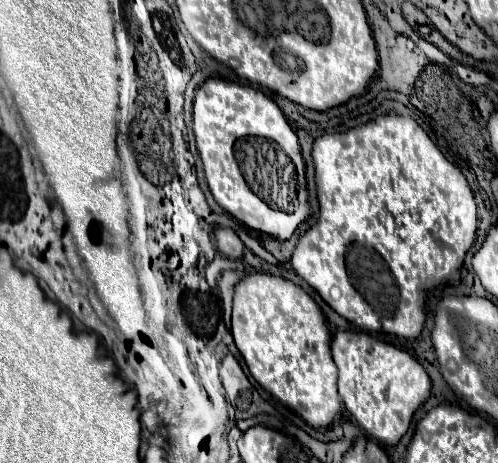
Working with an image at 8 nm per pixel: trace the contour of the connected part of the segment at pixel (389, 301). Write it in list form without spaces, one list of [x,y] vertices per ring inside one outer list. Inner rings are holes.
[[[398,114],[380,116],[354,130],[316,138],[312,158],[316,166],[320,218],[298,240],[290,260],[292,268],[332,310],[354,326],[368,332],[418,338],[424,328],[424,292],[446,280],[458,284],[464,256],[476,240],[478,216],[466,178],[444,158],[414,120]]]

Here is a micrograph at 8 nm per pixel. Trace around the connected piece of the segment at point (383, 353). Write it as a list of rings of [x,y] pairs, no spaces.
[[[340,330],[334,334],[330,348],[340,374],[338,390],[344,406],[370,438],[394,446],[410,428],[410,420],[418,406],[430,396],[430,378],[426,370],[408,352],[368,332]]]

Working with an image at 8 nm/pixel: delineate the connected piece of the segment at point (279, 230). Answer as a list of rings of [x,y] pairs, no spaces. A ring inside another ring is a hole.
[[[208,78],[194,96],[194,136],[196,146],[204,164],[206,182],[214,196],[214,200],[234,218],[250,226],[252,230],[276,236],[280,240],[288,240],[302,218],[306,220],[306,210],[296,212],[282,212],[272,210],[266,202],[262,202],[254,192],[250,192],[244,176],[240,174],[240,168],[234,158],[234,142],[242,136],[260,136],[266,140],[274,140],[294,162],[294,166],[304,166],[298,136],[284,118],[282,110],[276,106],[274,100],[264,96],[260,90],[254,90],[250,86],[222,80],[222,78]],[[230,102],[230,104],[228,104]]]

